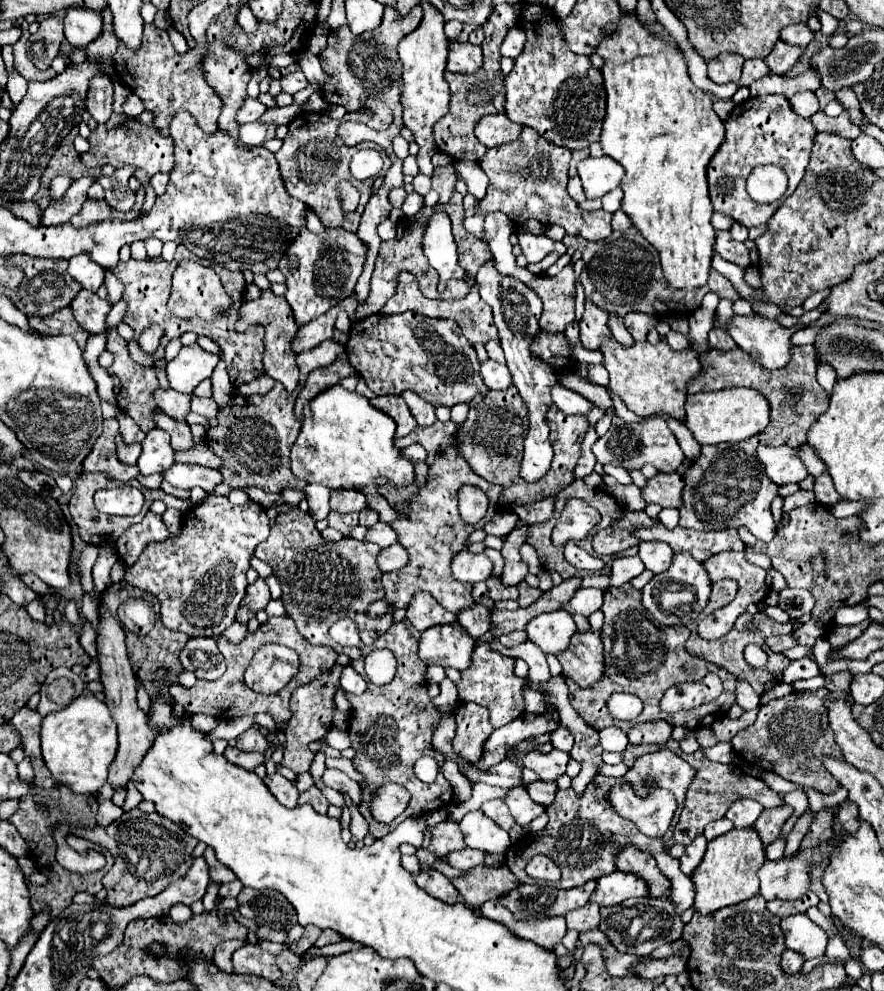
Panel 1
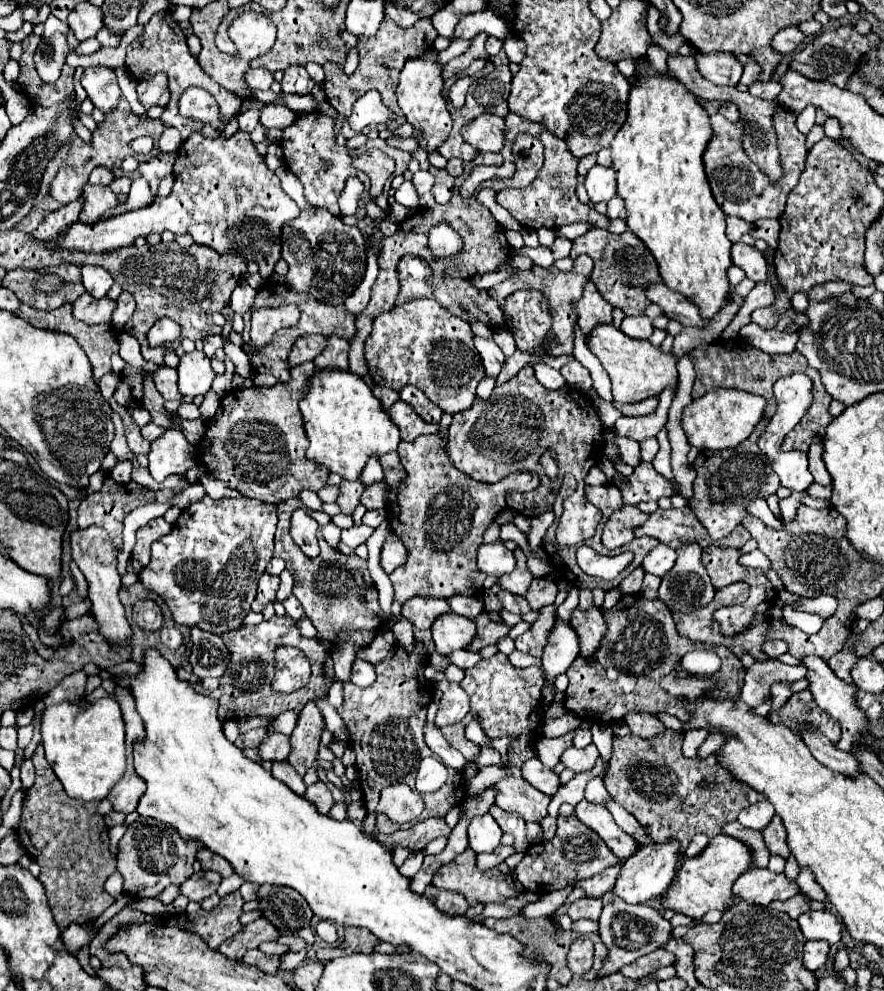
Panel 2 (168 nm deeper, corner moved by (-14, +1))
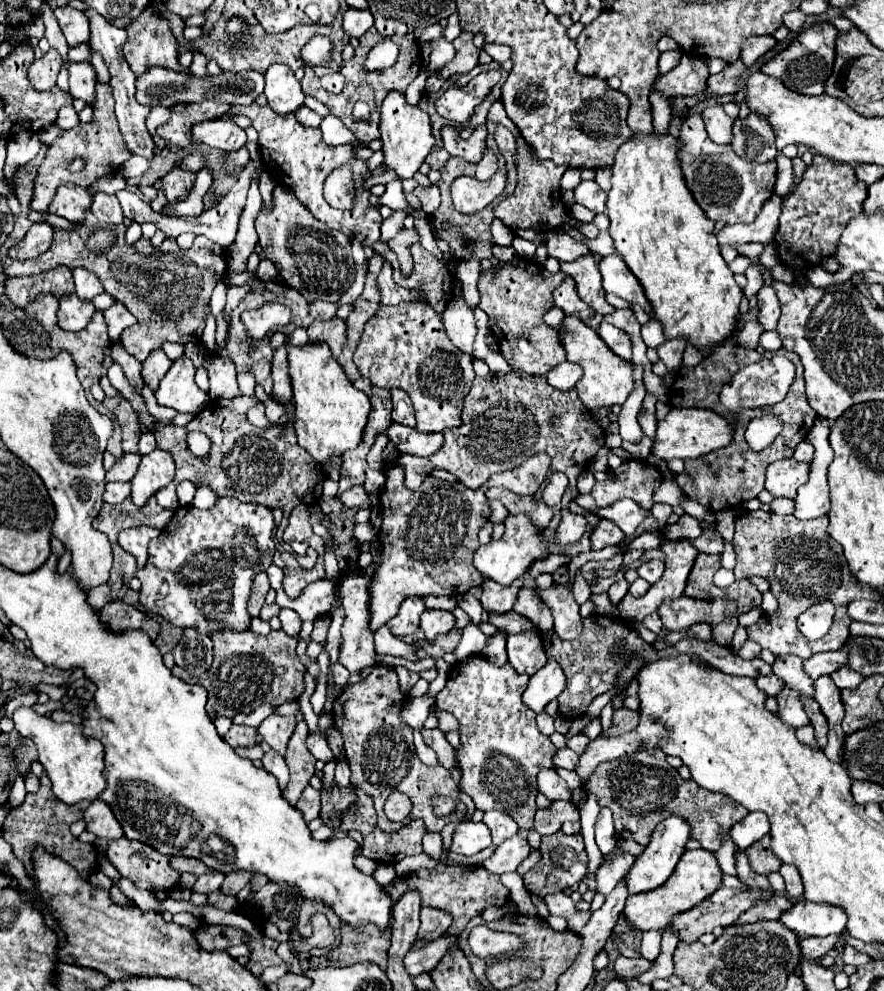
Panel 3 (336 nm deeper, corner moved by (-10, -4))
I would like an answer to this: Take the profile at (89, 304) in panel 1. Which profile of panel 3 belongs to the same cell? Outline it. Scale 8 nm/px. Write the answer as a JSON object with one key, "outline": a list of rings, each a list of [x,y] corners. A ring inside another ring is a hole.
{"outline":[[[72,293],[60,299],[58,325],[64,331],[82,331],[90,323],[94,313],[96,307],[90,301],[82,301],[76,293]]]}

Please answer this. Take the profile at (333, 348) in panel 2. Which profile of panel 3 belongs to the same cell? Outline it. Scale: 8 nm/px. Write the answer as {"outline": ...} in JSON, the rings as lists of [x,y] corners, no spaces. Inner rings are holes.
{"outline":[[[334,317],[330,321],[314,321],[308,329],[308,341],[312,345],[316,343],[326,343],[332,351],[332,357],[340,357],[342,347],[346,343],[346,325],[342,319]]]}

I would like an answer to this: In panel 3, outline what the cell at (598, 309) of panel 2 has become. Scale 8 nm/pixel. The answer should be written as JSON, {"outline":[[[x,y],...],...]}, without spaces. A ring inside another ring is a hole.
{"outline":[[[566,277],[566,281],[562,281],[562,285],[554,291],[554,303],[566,313],[566,315],[576,315],[578,319],[582,319],[588,327],[598,329],[602,323],[602,315],[596,313],[594,309],[590,309],[586,303],[582,303],[576,283],[572,277]]]}

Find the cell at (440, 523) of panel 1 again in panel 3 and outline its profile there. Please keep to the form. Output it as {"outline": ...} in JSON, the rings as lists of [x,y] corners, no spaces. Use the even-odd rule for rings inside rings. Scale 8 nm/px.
{"outline":[[[392,467],[386,485],[380,491],[380,543],[384,551],[382,565],[370,585],[372,625],[374,631],[388,623],[408,597],[426,595],[464,595],[470,587],[482,585],[482,575],[472,565],[474,549],[478,549],[478,531],[490,519],[484,489],[468,489],[460,481],[446,483],[426,477],[420,489],[412,491],[404,485],[404,469]]]}

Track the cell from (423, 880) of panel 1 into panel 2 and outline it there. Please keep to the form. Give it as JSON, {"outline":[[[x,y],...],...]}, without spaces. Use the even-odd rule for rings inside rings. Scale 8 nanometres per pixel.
{"outline":[[[428,886],[424,896],[430,896],[430,900],[434,900],[434,906],[448,916],[462,916],[468,910],[468,902],[458,892],[446,892],[438,890],[436,886]]]}

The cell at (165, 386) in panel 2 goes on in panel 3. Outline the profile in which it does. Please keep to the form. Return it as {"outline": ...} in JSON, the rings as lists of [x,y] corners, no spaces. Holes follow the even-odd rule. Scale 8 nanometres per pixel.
{"outline":[[[162,349],[154,351],[154,353],[142,363],[142,379],[144,379],[144,383],[146,383],[152,391],[156,391],[158,385],[160,385],[160,381],[162,381],[162,377],[168,373],[170,365],[172,365],[172,361],[164,355]]]}

